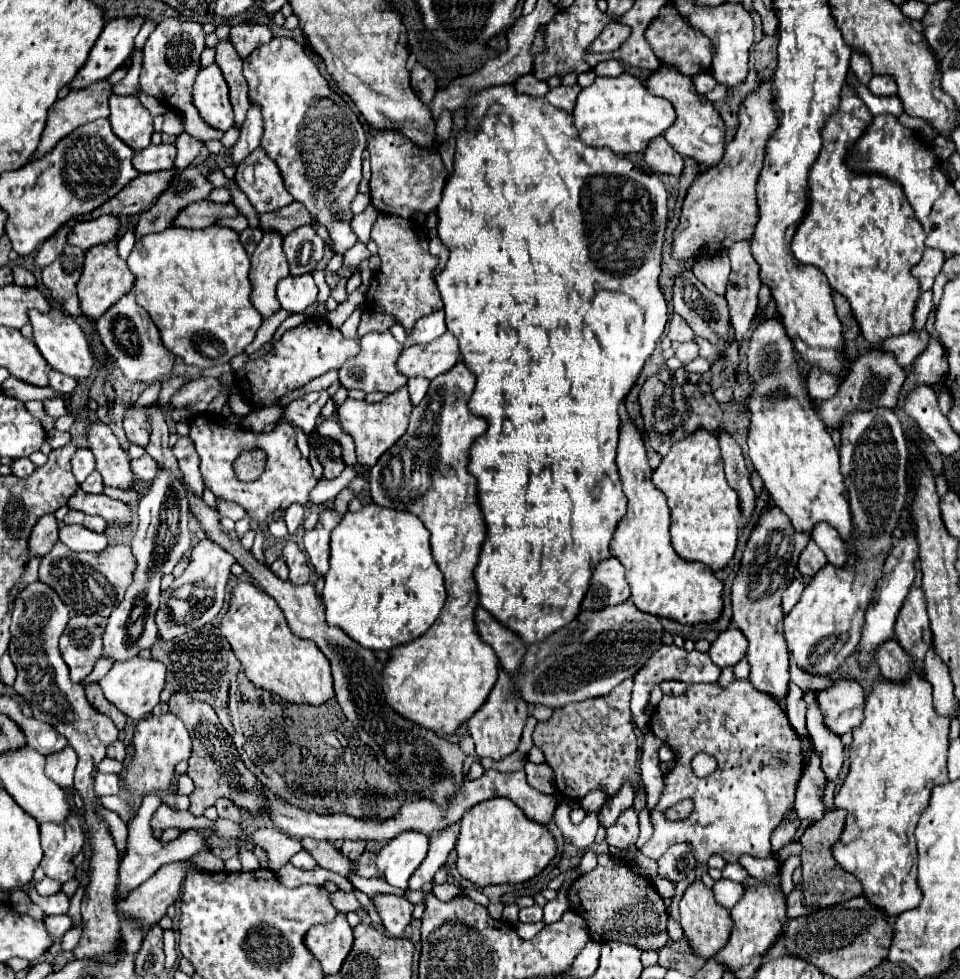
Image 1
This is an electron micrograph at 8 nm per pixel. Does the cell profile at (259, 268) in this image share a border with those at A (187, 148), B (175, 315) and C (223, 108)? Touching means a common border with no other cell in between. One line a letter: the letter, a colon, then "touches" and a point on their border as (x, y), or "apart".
A: apart
B: touches (251, 291)
C: apart

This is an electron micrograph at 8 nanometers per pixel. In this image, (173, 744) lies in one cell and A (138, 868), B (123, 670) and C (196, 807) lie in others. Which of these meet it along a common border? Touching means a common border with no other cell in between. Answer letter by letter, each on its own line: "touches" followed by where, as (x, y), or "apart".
A: touches (148, 794)
B: touches (143, 717)
C: touches (187, 731)

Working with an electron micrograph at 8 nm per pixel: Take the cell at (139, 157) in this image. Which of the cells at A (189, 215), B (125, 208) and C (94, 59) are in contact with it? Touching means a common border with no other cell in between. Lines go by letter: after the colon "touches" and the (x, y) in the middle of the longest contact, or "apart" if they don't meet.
A: apart
B: touches (155, 171)
C: apart

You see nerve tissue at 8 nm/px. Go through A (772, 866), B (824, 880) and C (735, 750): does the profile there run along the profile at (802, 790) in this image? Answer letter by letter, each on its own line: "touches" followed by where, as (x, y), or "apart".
A: apart
B: touches (820, 818)
C: touches (801, 773)

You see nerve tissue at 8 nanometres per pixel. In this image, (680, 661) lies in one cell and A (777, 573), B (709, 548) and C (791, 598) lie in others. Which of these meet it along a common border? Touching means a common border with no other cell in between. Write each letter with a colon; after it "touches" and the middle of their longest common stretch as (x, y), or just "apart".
A: apart
B: apart
C: apart

